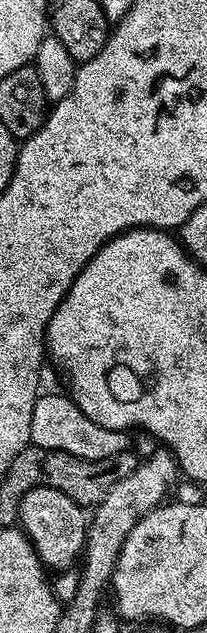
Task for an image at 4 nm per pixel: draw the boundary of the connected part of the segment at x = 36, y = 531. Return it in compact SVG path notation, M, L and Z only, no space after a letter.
M38 486L22 498L19 527L25 536L32 541L40 562L45 569L68 568L81 559L84 550L84 539L88 536L89 517L84 516L85 509L75 504L62 490L50 486Z

